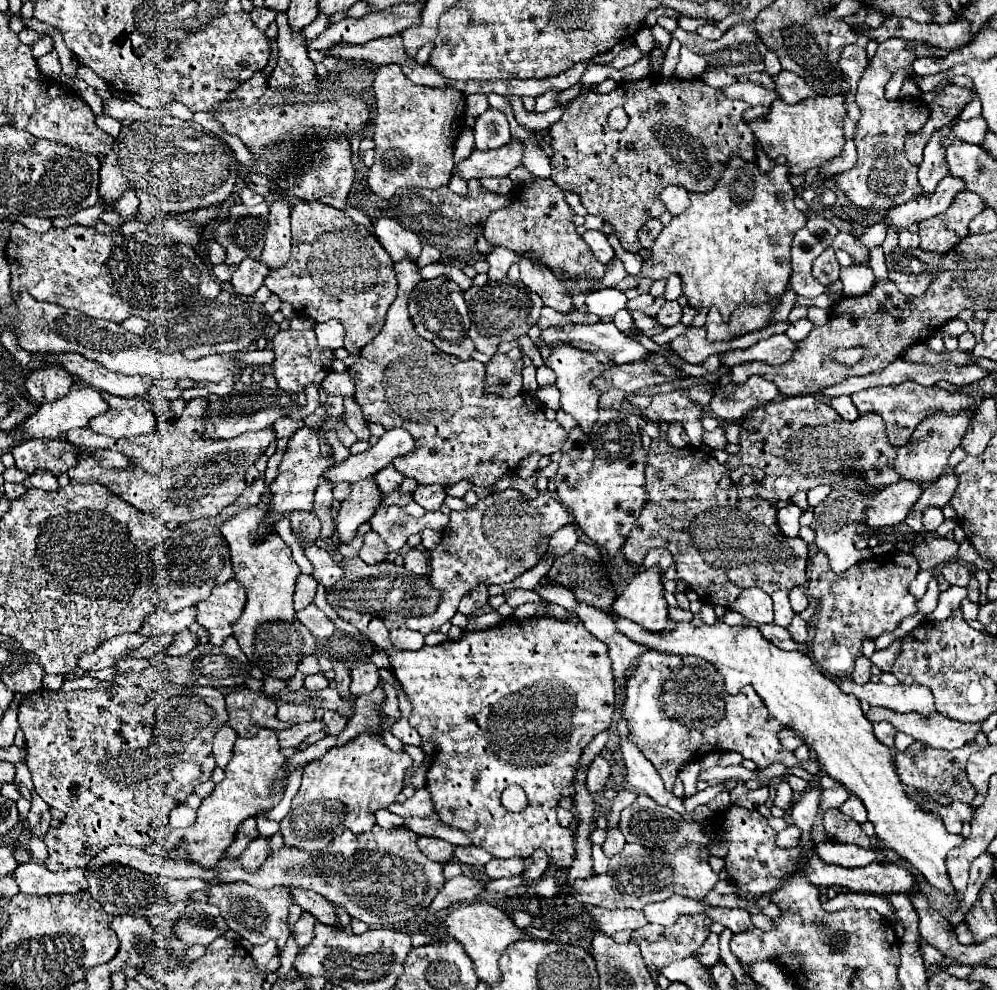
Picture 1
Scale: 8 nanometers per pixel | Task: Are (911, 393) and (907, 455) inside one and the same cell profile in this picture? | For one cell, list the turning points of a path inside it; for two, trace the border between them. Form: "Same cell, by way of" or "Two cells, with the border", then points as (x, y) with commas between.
Two cells, with the border (897, 447), (907, 445), (916, 426), (919, 426), (920, 422), (924, 421), (924, 418), (941, 412), (956, 415), (959, 412), (965, 411)

